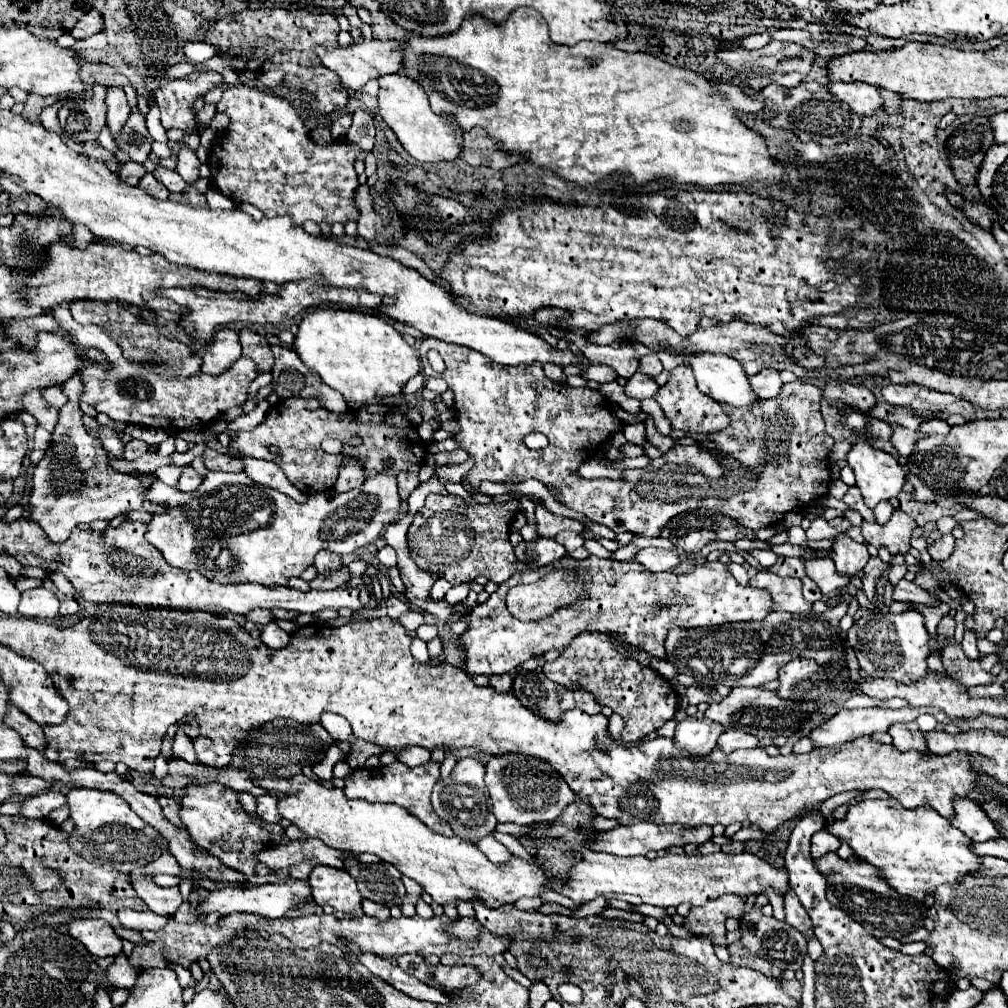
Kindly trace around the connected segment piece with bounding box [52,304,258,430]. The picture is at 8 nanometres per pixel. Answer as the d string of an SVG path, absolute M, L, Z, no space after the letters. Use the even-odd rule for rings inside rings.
M66 304L54 306L52 316L62 328L72 330L74 338L84 350L88 346L102 350L112 366L112 370L104 370L98 364L86 364L86 368L80 372L80 378L84 384L80 402L94 406L98 412L104 412L114 420L124 420L134 426L150 426L150 428L160 428L160 430L210 426L212 422L220 418L220 412L226 412L228 408L234 408L246 402L246 390L258 374L256 364L250 358L242 356L218 376L198 372L196 376L190 376L190 378L166 378L164 380L154 372L154 366L150 362L136 364L136 362L126 360L118 344L110 340L110 336L102 332L98 326L82 326L74 322Z

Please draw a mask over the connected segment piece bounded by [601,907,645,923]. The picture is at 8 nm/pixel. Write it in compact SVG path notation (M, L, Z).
M608 908L606 909L601 916L604 916L604 918L620 918L624 920L628 920L631 922L638 922L643 923L643 920L645 918L642 914L636 914L632 913L626 910L616 909L616 908Z

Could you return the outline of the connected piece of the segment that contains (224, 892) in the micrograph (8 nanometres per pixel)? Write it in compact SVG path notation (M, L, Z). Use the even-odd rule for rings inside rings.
M284 880L278 884L264 884L264 886L254 886L254 888L236 888L236 886L226 886L222 890L214 890L210 892L204 902L200 902L192 912L202 916L202 914L210 914L210 912L218 912L220 916L228 916L234 912L250 912L250 914L260 914L264 918L282 918L288 910L292 908L300 908L304 906L312 894L310 894L310 886L308 882L302 880Z

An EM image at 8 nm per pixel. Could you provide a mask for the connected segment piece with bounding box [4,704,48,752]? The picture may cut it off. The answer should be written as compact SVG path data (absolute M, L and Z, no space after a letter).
M8 704L8 714L6 714L6 718L4 718L4 724L10 726L10 728L14 728L14 730L22 736L22 740L26 742L26 746L30 746L30 748L34 748L34 750L40 750L40 752L48 746L46 736L44 736L44 732L42 732L42 726L36 724L36 722L32 722L26 714L22 714L22 712L20 712L16 706L12 706L12 704Z

